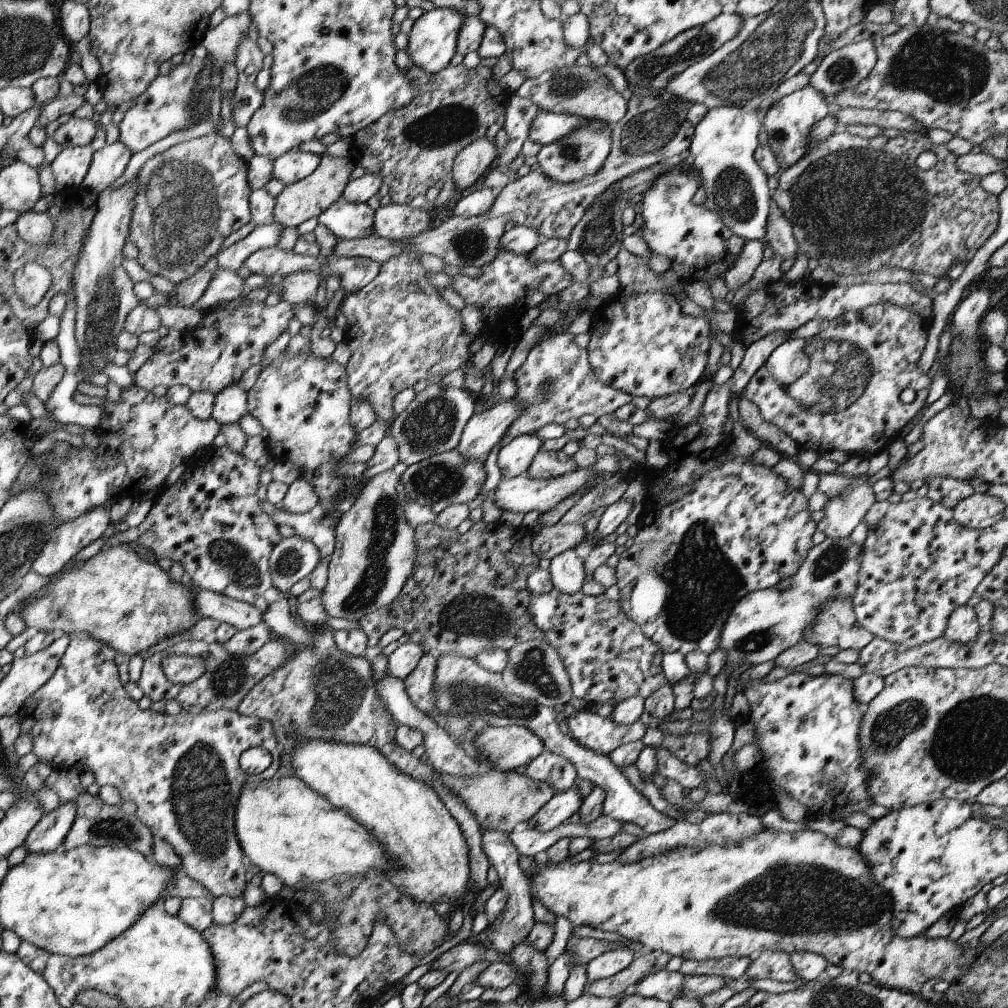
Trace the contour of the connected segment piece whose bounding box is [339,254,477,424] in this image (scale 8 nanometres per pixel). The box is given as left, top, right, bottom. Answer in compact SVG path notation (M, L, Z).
M399 254L391 258L389 262L383 262L379 268L379 274L375 274L373 282L363 286L363 290L349 294L339 308L345 318L345 338L343 342L351 350L351 358L345 366L347 370L347 388L351 392L353 402L369 402L369 406L375 410L377 422L389 424L395 416L393 412L393 398L411 388L419 380L429 380L437 384L445 374L467 368L471 370L471 356L469 346L473 340L477 340L471 334L465 334L461 330L461 318L455 308L447 304L445 298L437 294L437 288L429 284L429 272L423 270L419 264L419 254Z

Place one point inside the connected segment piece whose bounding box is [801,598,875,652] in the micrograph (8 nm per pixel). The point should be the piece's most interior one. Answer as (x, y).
(835, 626)

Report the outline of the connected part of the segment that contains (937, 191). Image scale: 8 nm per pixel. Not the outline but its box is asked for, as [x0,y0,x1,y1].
[771,130,999,278]

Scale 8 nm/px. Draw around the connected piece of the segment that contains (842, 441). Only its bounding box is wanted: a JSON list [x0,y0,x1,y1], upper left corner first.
[741,302,931,460]

